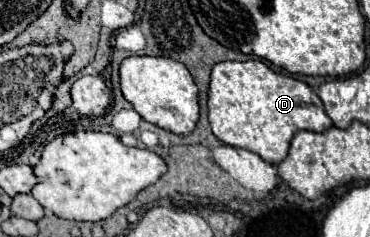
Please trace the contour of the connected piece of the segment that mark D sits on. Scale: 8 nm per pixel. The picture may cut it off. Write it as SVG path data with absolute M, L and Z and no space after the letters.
M260 60L218 62L212 68L208 120L220 142L250 150L268 164L280 164L286 158L290 140L296 132L324 132L332 126L322 100L304 82L278 74Z

